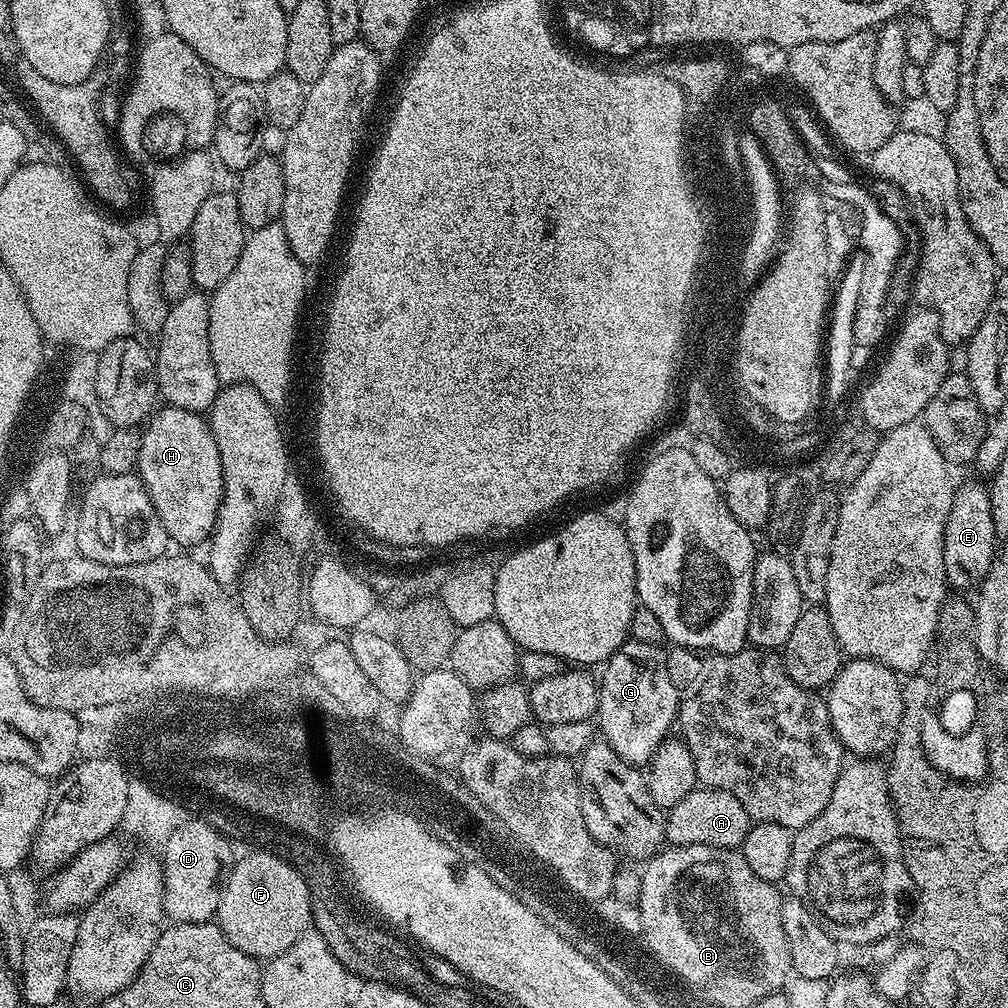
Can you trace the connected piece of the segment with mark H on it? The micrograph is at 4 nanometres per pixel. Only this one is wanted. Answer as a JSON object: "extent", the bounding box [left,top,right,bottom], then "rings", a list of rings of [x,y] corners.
{"extent":[136,406,224,545],"rings":[[[164,406],[147,421],[146,427],[148,429],[144,428],[140,437],[140,457],[136,468],[144,488],[150,494],[150,502],[173,545],[203,545],[212,535],[216,514],[220,509],[220,499],[224,496],[222,458],[218,454],[218,442],[214,442],[212,425],[201,413]]]}

